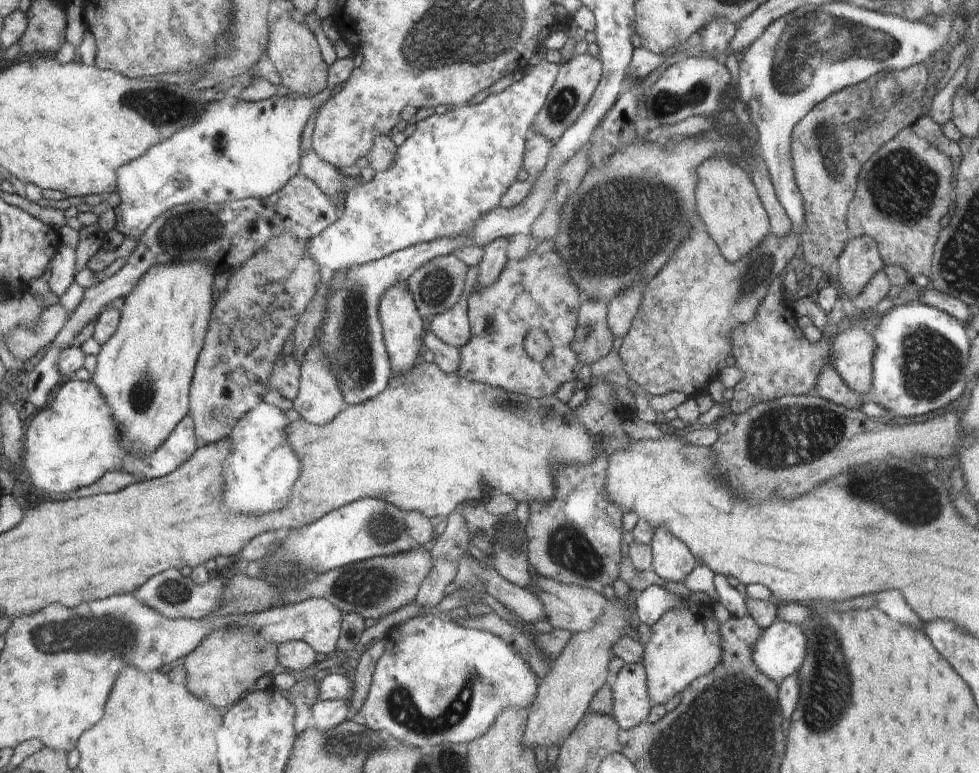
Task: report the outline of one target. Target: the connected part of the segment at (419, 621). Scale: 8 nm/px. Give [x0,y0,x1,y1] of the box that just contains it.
[357,614,536,748]

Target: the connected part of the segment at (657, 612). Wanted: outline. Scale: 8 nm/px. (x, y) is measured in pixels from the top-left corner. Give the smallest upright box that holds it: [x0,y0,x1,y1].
[636,585,686,627]

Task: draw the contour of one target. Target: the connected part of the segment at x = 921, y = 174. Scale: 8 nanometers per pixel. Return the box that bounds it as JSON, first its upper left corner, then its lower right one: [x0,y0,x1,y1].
[847,127,952,278]

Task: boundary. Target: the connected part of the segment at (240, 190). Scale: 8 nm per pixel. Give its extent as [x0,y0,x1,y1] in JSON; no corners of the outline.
[115,87,331,240]

